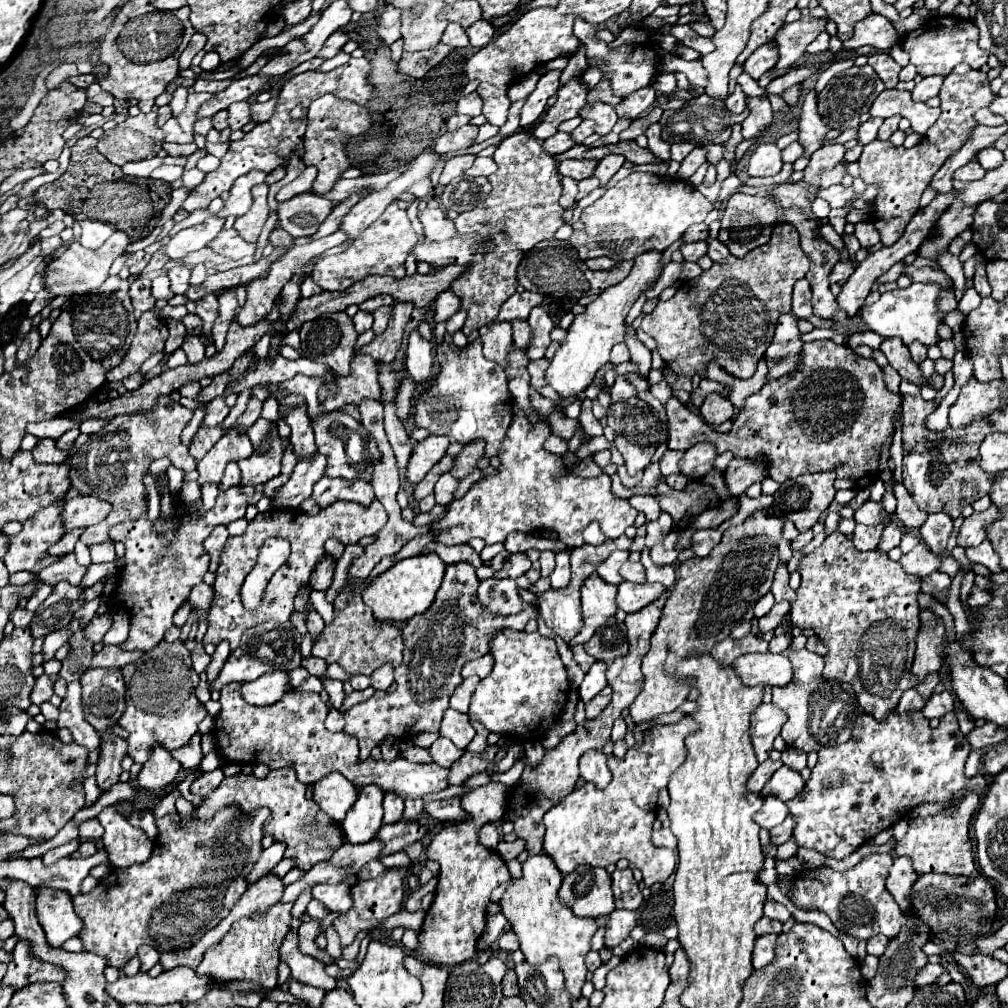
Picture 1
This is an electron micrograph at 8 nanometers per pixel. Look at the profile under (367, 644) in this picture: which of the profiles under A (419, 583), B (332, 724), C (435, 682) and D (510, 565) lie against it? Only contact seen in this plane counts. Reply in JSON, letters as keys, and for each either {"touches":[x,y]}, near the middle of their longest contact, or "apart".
{"A":{"touches":[373,614]},"B":"apart","C":{"touches":[403,647]},"D":"apart"}

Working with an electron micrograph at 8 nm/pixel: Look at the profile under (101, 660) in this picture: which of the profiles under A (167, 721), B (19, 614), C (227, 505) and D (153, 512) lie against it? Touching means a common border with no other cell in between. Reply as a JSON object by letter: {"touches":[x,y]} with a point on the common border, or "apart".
{"A":{"touches":[132,662]},"B":"apart","C":{"touches":[131,650]},"D":"apart"}

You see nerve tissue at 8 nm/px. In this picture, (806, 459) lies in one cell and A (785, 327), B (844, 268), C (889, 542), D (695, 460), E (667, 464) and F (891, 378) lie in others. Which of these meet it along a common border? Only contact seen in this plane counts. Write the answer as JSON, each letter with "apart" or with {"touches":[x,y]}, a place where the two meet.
{"A":{"touches":[794,369]},"B":"apart","C":"apart","D":{"touches":[703,442]},"E":{"touches":[676,449]},"F":{"touches":[886,385]}}

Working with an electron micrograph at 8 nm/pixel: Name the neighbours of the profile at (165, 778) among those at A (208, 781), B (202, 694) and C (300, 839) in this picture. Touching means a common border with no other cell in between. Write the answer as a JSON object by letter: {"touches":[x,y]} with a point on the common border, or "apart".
{"A":"apart","B":"apart","C":"apart"}

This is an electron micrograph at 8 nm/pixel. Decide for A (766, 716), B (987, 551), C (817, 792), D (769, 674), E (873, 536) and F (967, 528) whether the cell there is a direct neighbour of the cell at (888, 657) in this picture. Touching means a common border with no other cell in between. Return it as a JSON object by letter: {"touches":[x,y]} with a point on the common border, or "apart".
{"A":"apart","B":"apart","C":{"touches":[883,716]},"D":"apart","E":{"touches":[861,550]},"F":"apart"}

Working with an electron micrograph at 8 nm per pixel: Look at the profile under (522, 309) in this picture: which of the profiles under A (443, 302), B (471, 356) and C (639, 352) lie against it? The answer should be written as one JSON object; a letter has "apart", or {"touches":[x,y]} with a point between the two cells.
{"A":"apart","B":"apart","C":"apart"}

